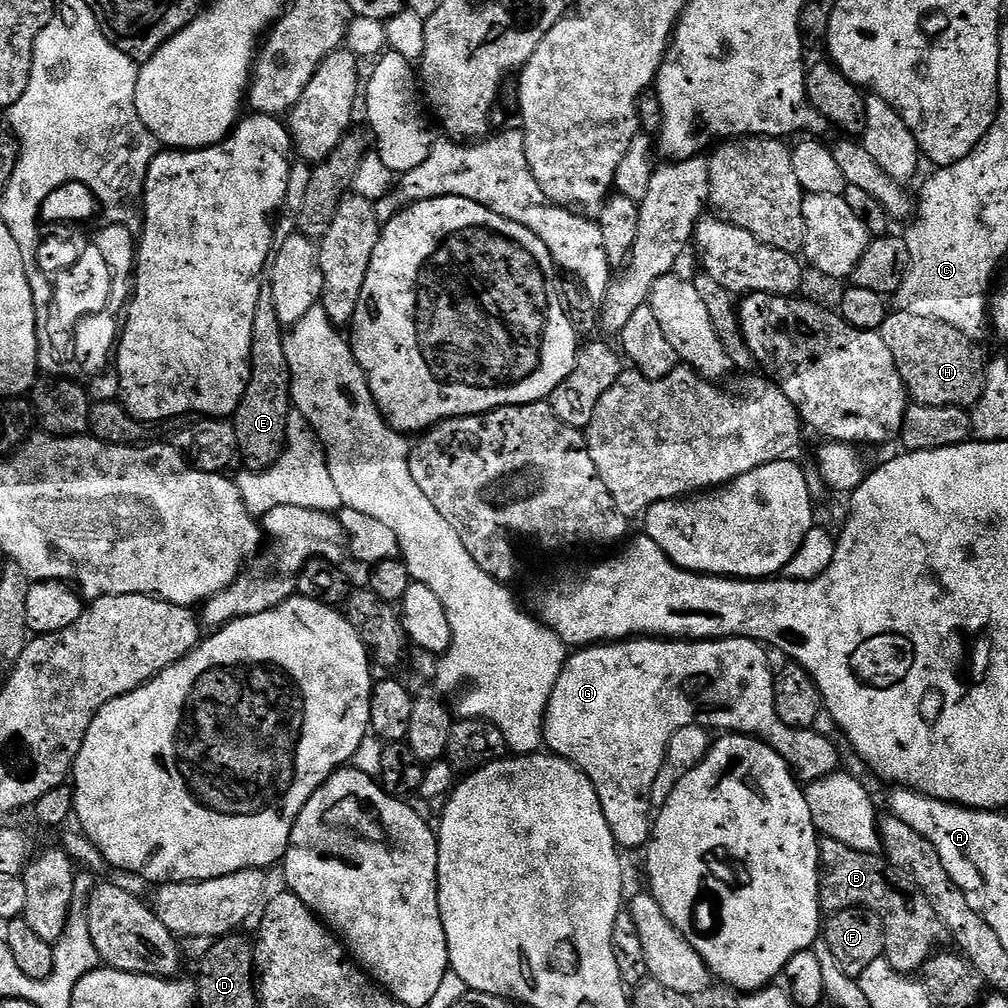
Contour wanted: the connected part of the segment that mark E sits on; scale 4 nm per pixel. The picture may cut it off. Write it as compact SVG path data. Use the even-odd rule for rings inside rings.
M271 294L261 295L258 310L254 314L252 373L248 379L246 394L234 413L238 434L238 456L252 468L271 469L288 443L288 414L293 411L294 405L292 371L284 349L285 339L286 328L280 323L274 310L274 298Z

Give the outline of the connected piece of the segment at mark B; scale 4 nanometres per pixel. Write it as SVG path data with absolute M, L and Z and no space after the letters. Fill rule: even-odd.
M824 838L820 840L820 867L821 909L825 913L831 908L839 908L844 912L847 910L844 904L851 904L853 908L865 908L878 914L878 918L882 918L888 943L884 948L884 956L894 970L903 974L919 973L941 947L940 939L945 939L946 933L938 914L934 914L934 906L930 906L926 897L919 890L909 887L903 879L895 880L891 876L893 873L887 859L871 852L859 852L842 842Z

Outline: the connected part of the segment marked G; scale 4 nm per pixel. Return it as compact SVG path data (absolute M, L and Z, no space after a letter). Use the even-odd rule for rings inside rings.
M729 636L726 640L678 640L675 638L629 638L619 642L605 642L595 646L584 646L579 650L573 651L568 659L564 661L564 669L550 694L548 703L548 715L544 717L544 742L549 753L568 760L571 764L576 765L580 771L590 778L598 798L602 802L602 810L606 822L610 826L610 834L614 834L617 845L621 849L640 848L651 841L652 825L654 823L653 806L652 806L652 787L654 778L658 778L658 770L662 770L662 762L666 758L666 750L670 746L670 738L678 734L686 726L694 722L692 716L692 704L700 708L704 704L703 723L709 729L724 728L728 724L727 731L732 734L754 734L756 739L765 740L766 743L778 753L782 759L787 762L788 767L792 770L792 775L805 785L813 784L816 780L824 780L831 776L833 772L841 767L840 752L824 736L819 736L816 730L805 730L803 728L791 728L778 718L778 710L774 706L774 668L768 665L769 653L757 641L747 640L744 636Z

